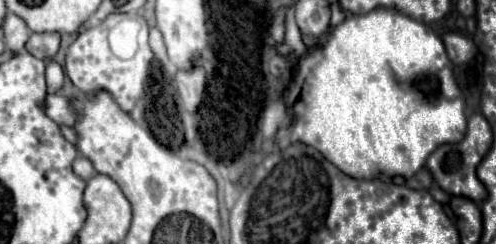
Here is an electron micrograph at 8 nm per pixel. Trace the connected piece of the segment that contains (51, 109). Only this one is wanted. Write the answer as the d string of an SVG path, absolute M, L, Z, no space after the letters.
M49 93L43 103L43 111L47 117L51 117L59 125L73 125L75 123L75 111L69 105L69 99L61 93Z

